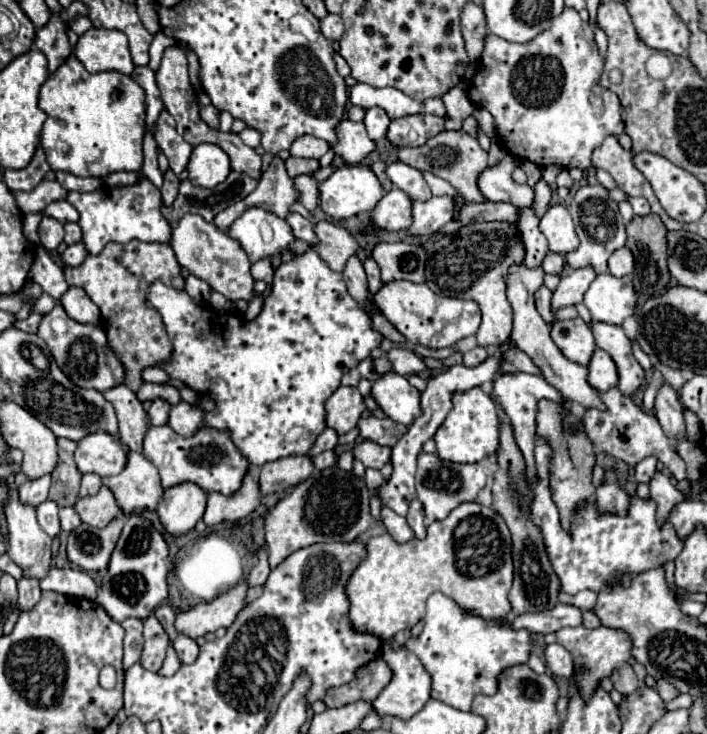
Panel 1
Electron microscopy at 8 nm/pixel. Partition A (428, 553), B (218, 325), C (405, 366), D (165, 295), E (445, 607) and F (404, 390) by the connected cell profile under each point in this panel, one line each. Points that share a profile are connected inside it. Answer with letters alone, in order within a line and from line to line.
A
B D
C
E
F

